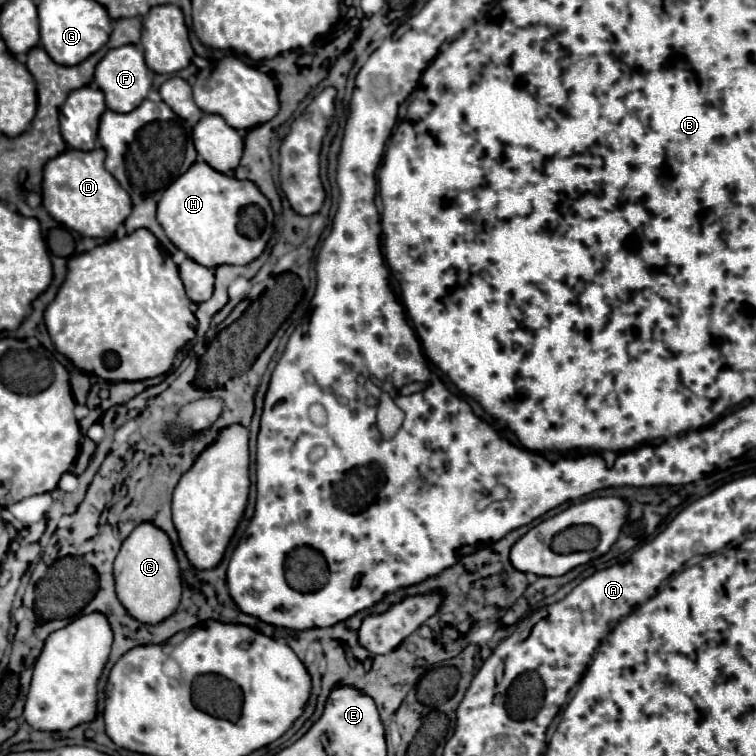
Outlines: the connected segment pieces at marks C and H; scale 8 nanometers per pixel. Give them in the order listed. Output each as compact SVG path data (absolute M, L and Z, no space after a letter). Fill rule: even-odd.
M141 523L123 541L115 559L115 591L127 613L139 623L157 625L175 613L181 599L179 565L171 541L163 535L163 531L151 527L151 523Z
M203 161L193 163L185 175L165 189L161 201L157 203L157 221L175 247L195 263L213 269L219 265L247 265L255 261L273 233L274 218L275 213L267 197L259 191L259 187L255 187L255 183L223 175ZM237 215L239 227L235 227Z

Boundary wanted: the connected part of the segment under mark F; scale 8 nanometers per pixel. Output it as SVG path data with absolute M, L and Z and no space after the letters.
M123 45L123 47L111 49L99 61L99 65L95 69L95 83L105 93L107 109L117 111L117 113L133 111L147 97L147 93L151 89L151 79L153 79L153 73L145 65L143 51L137 45Z

